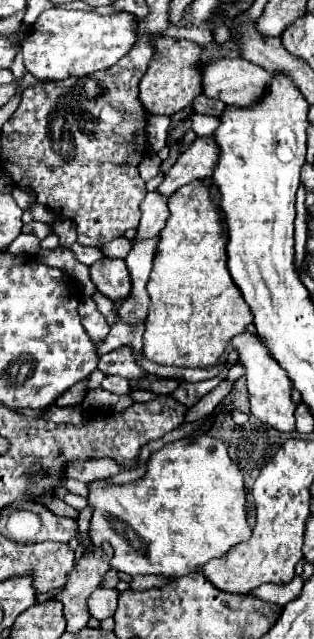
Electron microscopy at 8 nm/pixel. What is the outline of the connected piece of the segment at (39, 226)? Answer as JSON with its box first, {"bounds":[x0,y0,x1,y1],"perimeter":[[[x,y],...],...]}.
{"bounds":[22,221,53,240],"perimeter":[[[32,221],[24,224],[22,227],[22,233],[34,234],[40,240],[43,240],[46,236],[53,233],[52,227],[39,221]]]}

